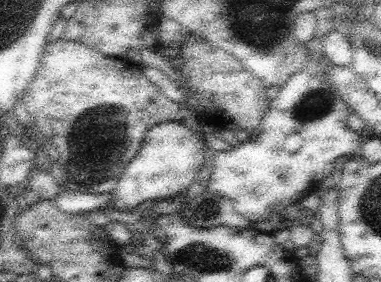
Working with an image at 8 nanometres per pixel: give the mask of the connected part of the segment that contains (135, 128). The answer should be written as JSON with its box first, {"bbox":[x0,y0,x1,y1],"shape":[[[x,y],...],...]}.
{"bbox":[22,37,180,194],"shape":[[[60,37],[50,41],[45,48],[40,68],[22,96],[41,142],[50,140],[57,146],[59,157],[52,163],[51,174],[64,188],[72,191],[109,194],[128,163],[138,154],[148,131],[160,122],[180,120],[180,105],[165,96],[156,84],[144,74],[135,60],[110,57],[96,48]]]}

